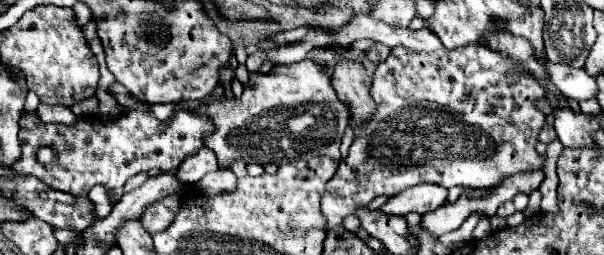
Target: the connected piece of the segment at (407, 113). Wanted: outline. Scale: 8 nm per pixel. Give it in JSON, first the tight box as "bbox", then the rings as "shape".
{"bbox":[322,45,546,231],"shape":[[[482,45],[456,51],[440,49],[436,53],[394,47],[386,61],[378,65],[370,93],[378,103],[378,111],[368,123],[354,129],[356,137],[348,157],[326,183],[326,193],[322,197],[326,231],[342,225],[348,215],[356,213],[358,207],[366,207],[374,197],[394,197],[418,183],[434,183],[448,189],[456,185],[492,189],[508,175],[544,169],[546,157],[538,155],[536,143],[546,115],[536,103],[546,97],[546,91],[536,79],[520,75],[510,57],[502,57]]]}

